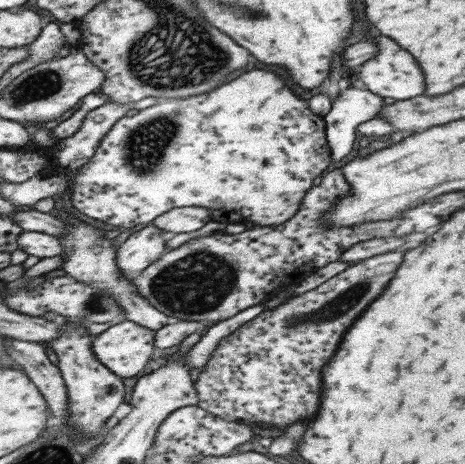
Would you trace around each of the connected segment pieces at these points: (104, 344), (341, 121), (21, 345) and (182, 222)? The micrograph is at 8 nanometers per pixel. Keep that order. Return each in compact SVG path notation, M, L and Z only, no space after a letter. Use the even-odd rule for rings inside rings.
M121 320L95 336L91 350L101 366L123 380L135 376L149 362L155 348L153 336L153 330L129 320Z
M349 86L335 102L331 102L331 110L323 120L333 160L339 162L351 152L357 128L383 112L383 100L385 98L369 90L357 90Z
M7 340L7 352L37 386L37 390L45 398L45 404L51 408L55 422L61 422L61 418L65 418L67 392L65 392L61 372L57 366L53 366L47 360L45 348L33 342Z
M181 208L181 210L169 210L155 218L151 226L159 228L167 236L181 236L187 232L195 232L201 226L205 226L211 220L211 214L203 208Z

